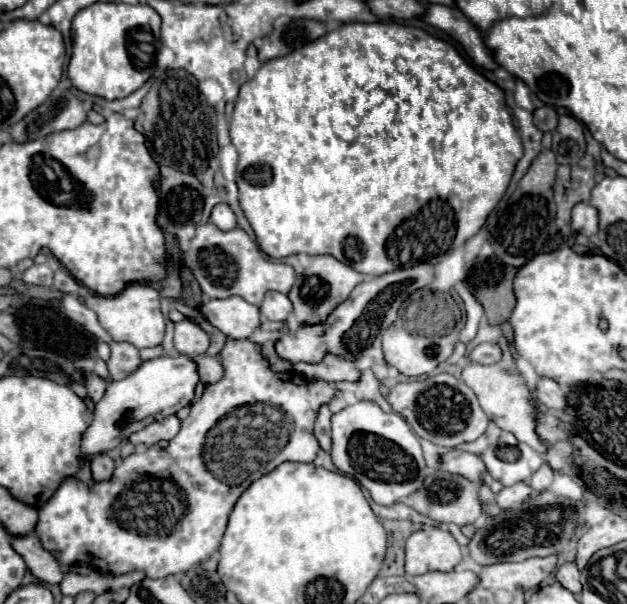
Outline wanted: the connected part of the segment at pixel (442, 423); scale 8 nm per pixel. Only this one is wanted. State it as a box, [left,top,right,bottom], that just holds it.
[387,374,489,448]

